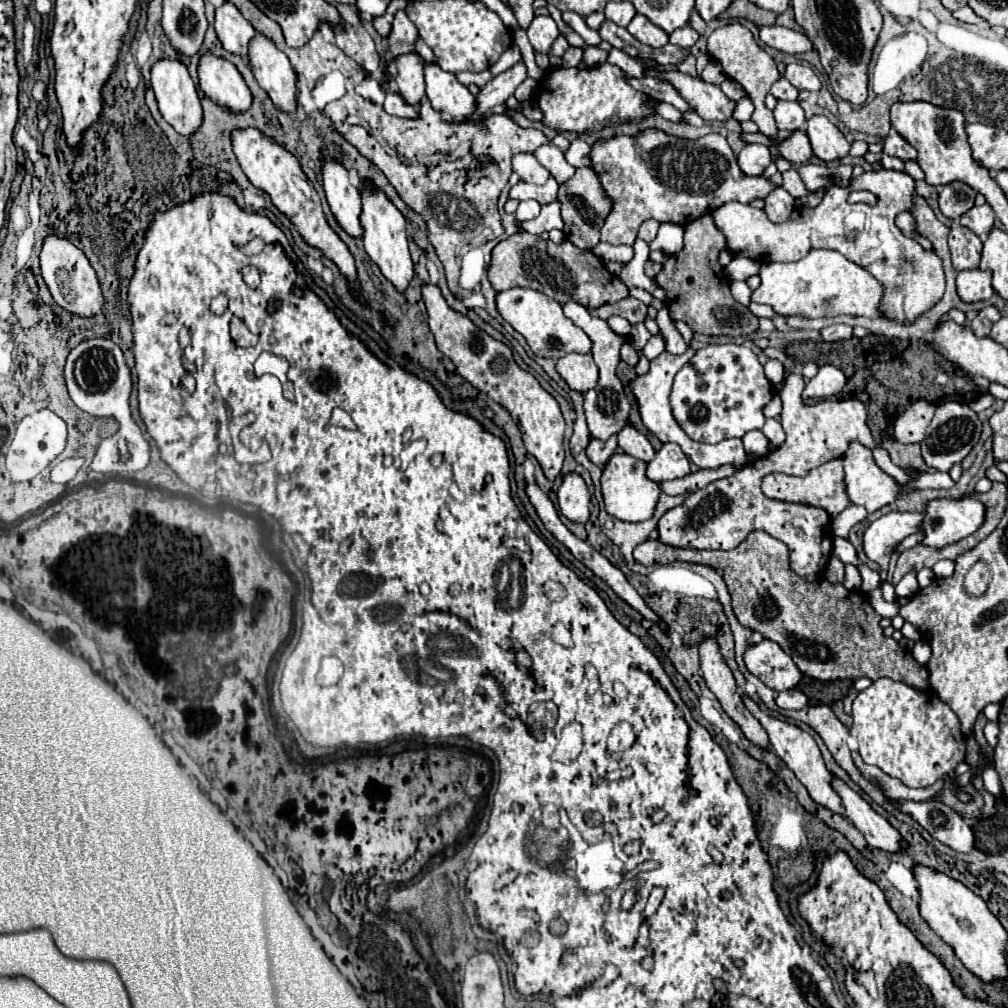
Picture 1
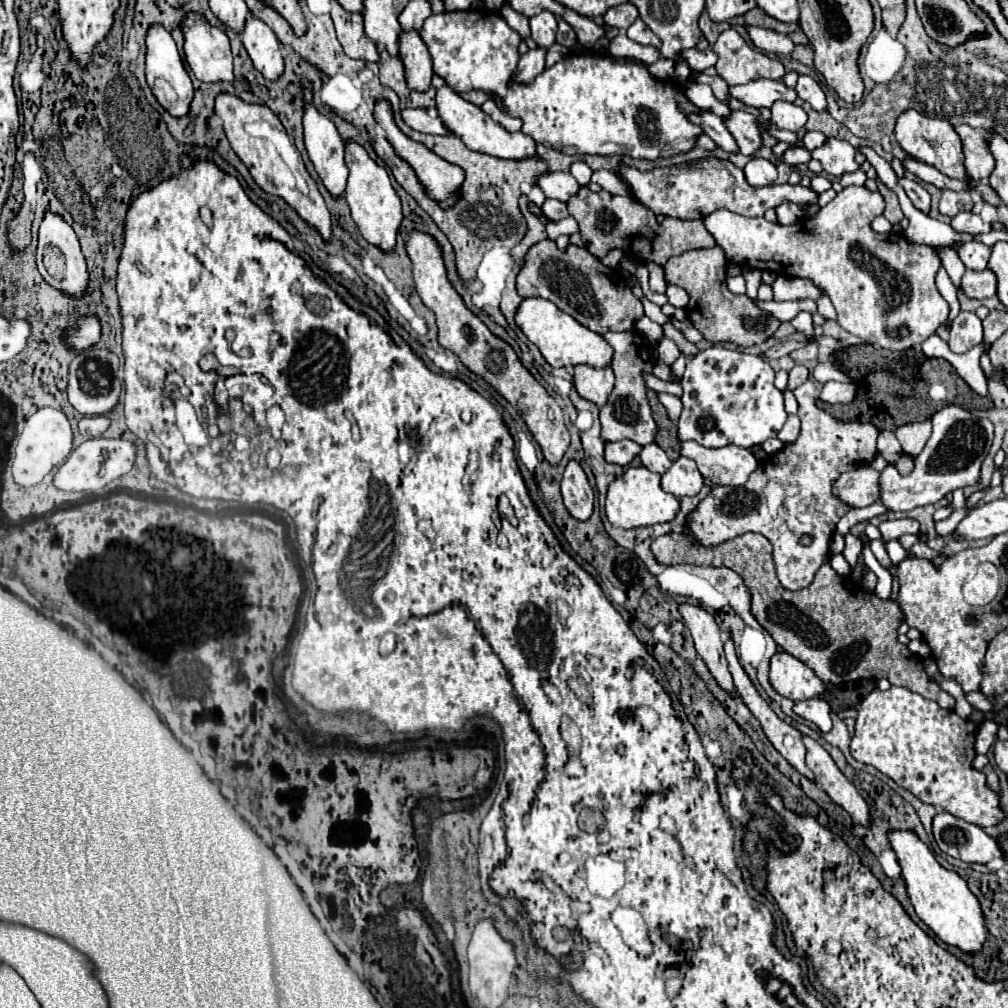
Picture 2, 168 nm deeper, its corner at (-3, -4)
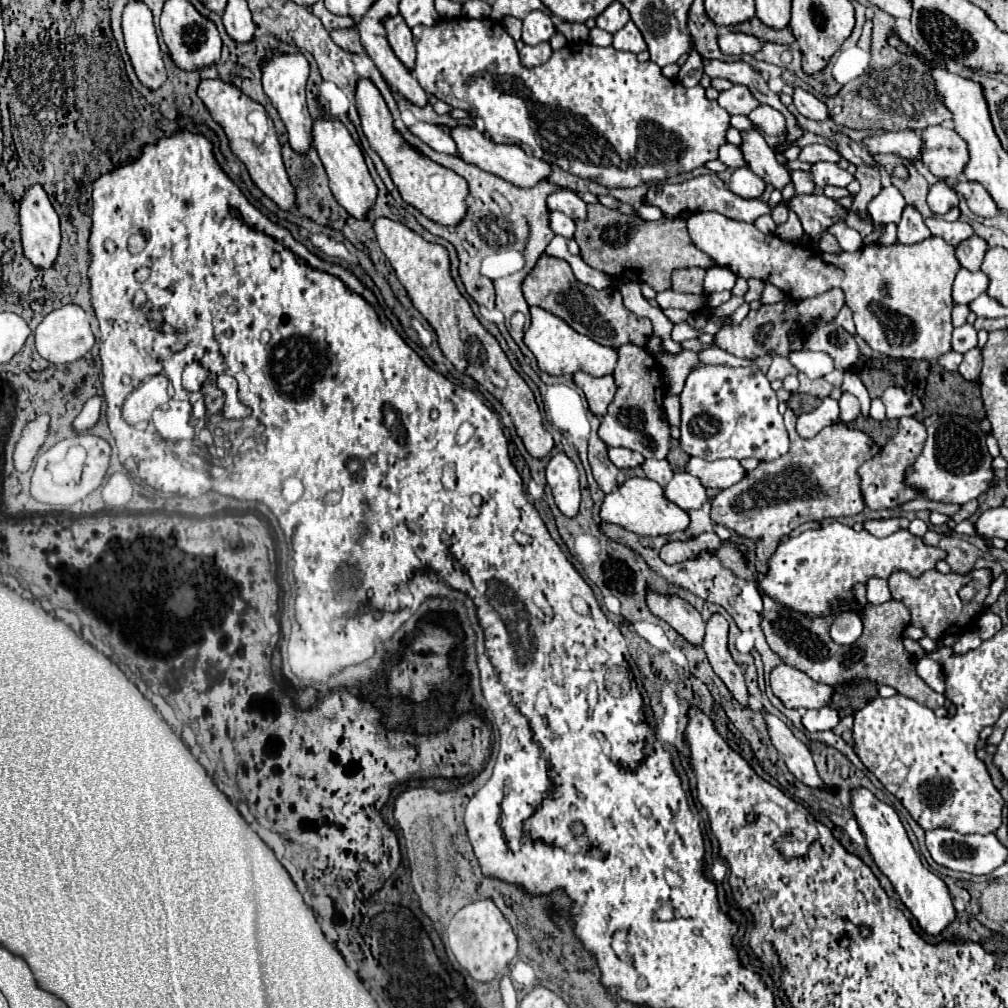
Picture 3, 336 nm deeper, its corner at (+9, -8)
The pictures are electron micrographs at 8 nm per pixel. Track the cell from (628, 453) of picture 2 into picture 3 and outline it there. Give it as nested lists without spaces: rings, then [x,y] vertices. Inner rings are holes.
[[[608,448],[608,456],[618,468],[636,468],[636,466],[642,466],[644,462],[642,454],[626,448]]]

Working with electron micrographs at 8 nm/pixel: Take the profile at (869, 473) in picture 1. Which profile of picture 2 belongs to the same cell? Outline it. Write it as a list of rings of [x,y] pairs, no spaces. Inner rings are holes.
[[[946,406],[932,416],[934,432],[926,442],[924,450],[916,458],[916,466],[912,474],[900,476],[898,470],[888,464],[888,468],[880,474],[880,502],[886,510],[912,510],[916,506],[926,506],[942,500],[948,492],[956,488],[964,488],[968,484],[976,484],[980,478],[980,464],[984,456],[990,452],[994,426],[988,418],[976,418],[968,410],[960,406]],[[982,424],[982,426],[980,426]],[[980,430],[982,430],[982,460],[980,460]]]

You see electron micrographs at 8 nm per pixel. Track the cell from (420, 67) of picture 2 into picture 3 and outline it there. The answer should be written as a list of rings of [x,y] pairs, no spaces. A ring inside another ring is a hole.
[[[396,14],[396,16],[384,18],[382,24],[384,24],[384,28],[386,28],[388,42],[390,42],[392,50],[394,50],[394,54],[396,54],[408,68],[412,68],[412,66],[414,66],[414,60],[416,60],[416,46],[414,46],[412,32],[410,32],[410,28],[406,26],[404,18],[402,18],[400,14]]]

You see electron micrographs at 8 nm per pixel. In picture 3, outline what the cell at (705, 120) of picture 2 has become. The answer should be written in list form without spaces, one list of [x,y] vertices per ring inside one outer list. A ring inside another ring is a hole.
[[[724,144],[724,146],[720,146],[718,154],[720,154],[720,160],[722,160],[728,168],[732,168],[732,170],[742,168],[742,166],[748,166],[746,160],[744,160],[742,150],[740,150],[738,146],[734,146],[734,144]]]

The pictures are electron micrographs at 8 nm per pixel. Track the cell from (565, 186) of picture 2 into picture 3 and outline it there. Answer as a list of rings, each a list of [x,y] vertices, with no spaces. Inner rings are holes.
[[[562,190],[548,198],[548,208],[564,212],[574,220],[586,220],[586,202],[572,190]]]

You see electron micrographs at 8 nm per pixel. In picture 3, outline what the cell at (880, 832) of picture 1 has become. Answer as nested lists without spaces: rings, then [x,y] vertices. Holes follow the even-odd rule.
[[[762,708],[762,714],[764,714],[764,722],[768,726],[770,740],[772,740],[774,748],[778,750],[778,754],[784,756],[788,770],[800,782],[804,782],[804,784],[808,784],[812,788],[822,788],[824,782],[820,780],[820,776],[816,772],[816,766],[812,762],[812,754],[810,754],[808,746],[804,742],[800,742],[780,718],[772,716],[764,708]]]

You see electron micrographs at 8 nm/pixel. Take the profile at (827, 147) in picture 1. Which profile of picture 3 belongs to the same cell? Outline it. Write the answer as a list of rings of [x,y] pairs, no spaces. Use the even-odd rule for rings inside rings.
[[[818,162],[812,166],[812,174],[814,174],[814,184],[824,188],[824,186],[842,186],[846,188],[854,176],[842,168],[838,168],[836,164],[832,162]]]

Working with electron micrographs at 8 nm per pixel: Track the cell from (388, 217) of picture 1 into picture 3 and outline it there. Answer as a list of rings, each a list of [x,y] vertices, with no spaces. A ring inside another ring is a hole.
[[[316,118],[312,122],[312,146],[316,148],[328,178],[330,178],[330,190],[334,194],[334,198],[338,200],[338,204],[342,208],[346,208],[346,212],[358,220],[366,218],[368,210],[372,208],[374,200],[376,200],[376,184],[366,168],[364,156],[358,148],[358,144],[354,142],[352,134],[348,132],[348,128],[340,122],[340,120],[322,120]]]

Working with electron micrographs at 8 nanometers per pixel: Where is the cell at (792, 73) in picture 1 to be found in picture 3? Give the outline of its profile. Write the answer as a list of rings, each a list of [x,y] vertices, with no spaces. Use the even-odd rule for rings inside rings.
[[[796,88],[794,90],[794,104],[798,108],[798,112],[806,118],[812,118],[812,120],[826,120],[830,118],[828,114],[828,106],[824,102],[820,102],[814,94],[802,90],[802,88]]]

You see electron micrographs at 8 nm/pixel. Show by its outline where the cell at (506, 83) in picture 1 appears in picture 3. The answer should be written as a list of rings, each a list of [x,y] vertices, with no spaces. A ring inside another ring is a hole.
[[[542,42],[542,44],[536,44],[536,46],[524,46],[520,50],[520,60],[524,66],[532,68],[532,66],[540,66],[544,64],[552,54],[552,46],[550,42]]]

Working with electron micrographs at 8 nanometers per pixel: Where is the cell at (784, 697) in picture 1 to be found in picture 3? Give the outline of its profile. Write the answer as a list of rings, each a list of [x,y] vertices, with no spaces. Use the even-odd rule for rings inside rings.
[[[824,706],[818,710],[806,710],[802,724],[808,732],[818,732],[818,730],[834,730],[840,722],[840,716],[834,708]]]

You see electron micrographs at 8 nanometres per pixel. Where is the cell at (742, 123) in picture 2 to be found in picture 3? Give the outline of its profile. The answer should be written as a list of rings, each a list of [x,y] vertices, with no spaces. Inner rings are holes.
[[[750,130],[750,132],[742,132],[744,144],[740,146],[750,170],[760,176],[764,182],[772,184],[776,190],[782,190],[786,184],[792,182],[790,172],[786,170],[784,164],[780,164],[776,160],[776,154],[772,152],[772,148],[766,144],[766,140],[762,138],[762,134],[758,130]]]

